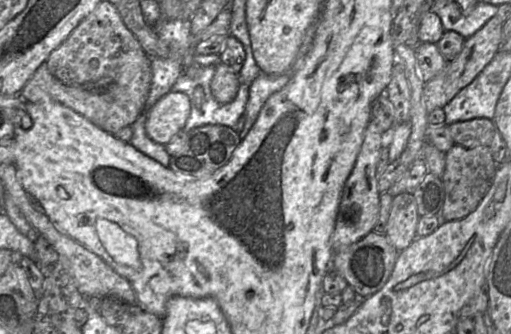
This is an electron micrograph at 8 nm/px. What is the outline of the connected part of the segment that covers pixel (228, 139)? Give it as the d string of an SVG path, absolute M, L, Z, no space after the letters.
M207 124L187 132L184 148L170 157L169 168L176 173L204 178L227 164L241 142L233 128Z

